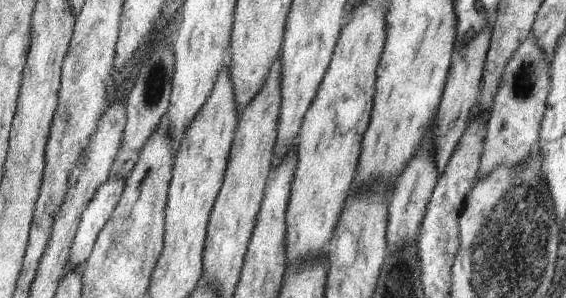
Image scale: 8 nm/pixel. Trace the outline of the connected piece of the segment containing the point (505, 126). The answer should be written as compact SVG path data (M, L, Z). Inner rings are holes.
M529 35L512 53L511 59L502 71L493 105L487 114L485 135L482 141L475 182L481 181L497 166L516 169L524 164L537 142L539 124L544 112L545 100L549 89L549 64Z

